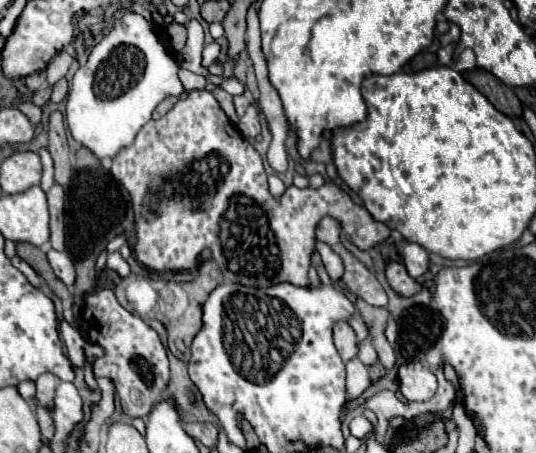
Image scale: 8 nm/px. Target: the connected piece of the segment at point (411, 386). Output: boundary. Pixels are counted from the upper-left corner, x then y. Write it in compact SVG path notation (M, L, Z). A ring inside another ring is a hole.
M405 363L399 367L399 385L407 401L427 401L437 391L437 377L423 363Z

